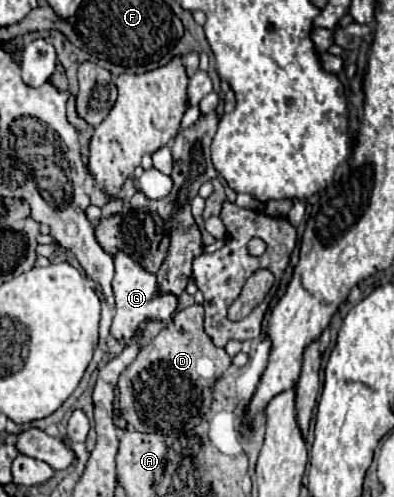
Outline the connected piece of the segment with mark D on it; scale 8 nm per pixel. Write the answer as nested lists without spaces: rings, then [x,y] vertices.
[[[200,304],[176,312],[170,324],[120,374],[120,410],[134,430],[180,434],[200,424],[208,414],[210,388],[228,370],[232,358],[224,348],[214,346],[212,338],[202,330],[202,320],[204,308]]]

